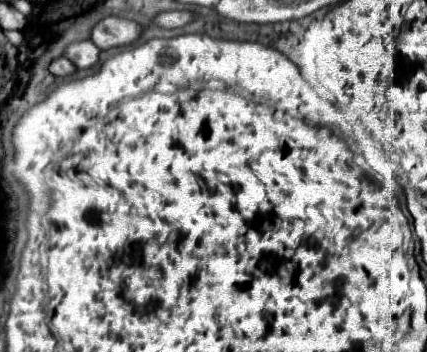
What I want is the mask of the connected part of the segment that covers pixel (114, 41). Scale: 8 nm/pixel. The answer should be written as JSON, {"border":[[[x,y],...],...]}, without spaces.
{"border":[[[105,17],[91,29],[91,41],[99,49],[111,49],[133,43],[139,35],[141,27],[135,21],[121,17]]]}

